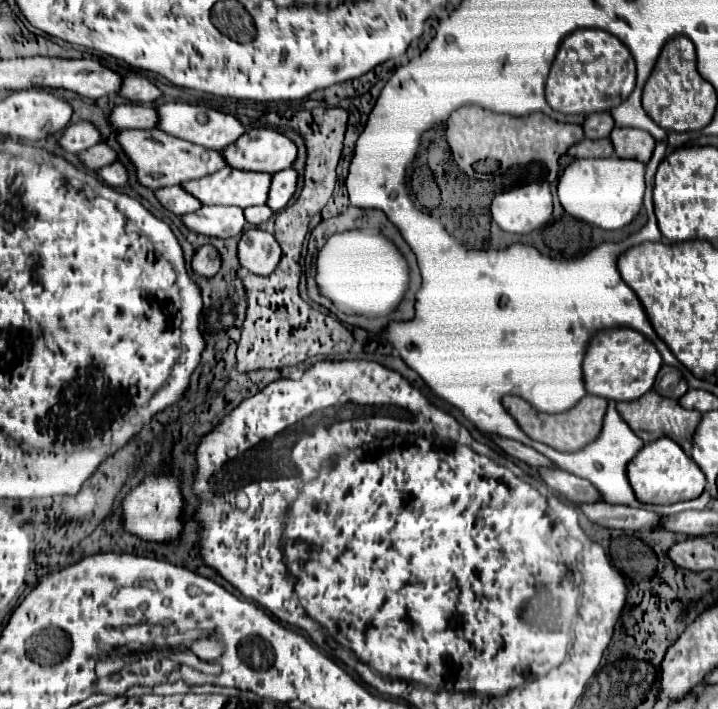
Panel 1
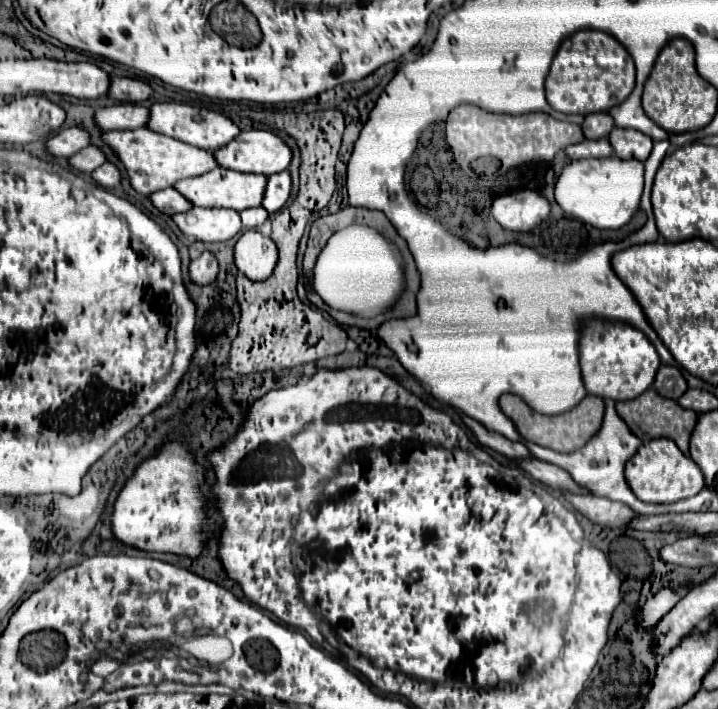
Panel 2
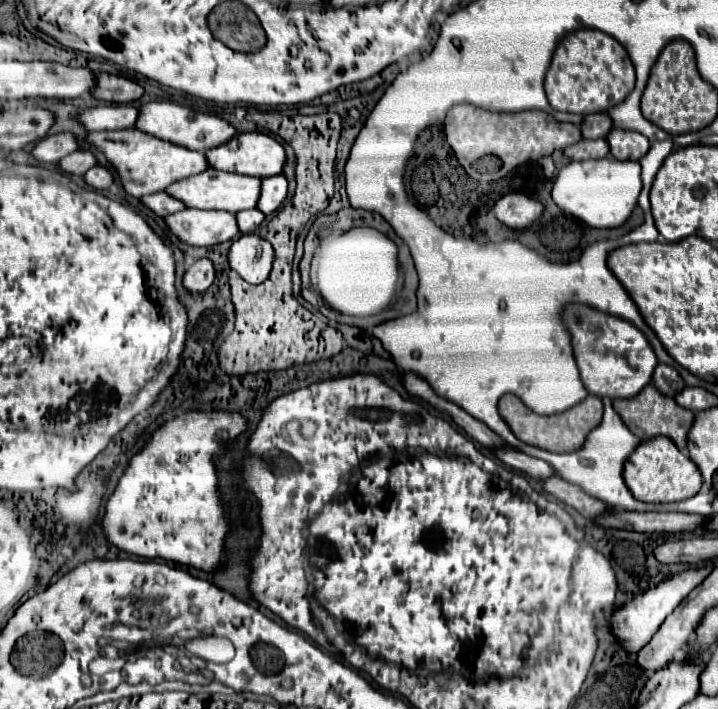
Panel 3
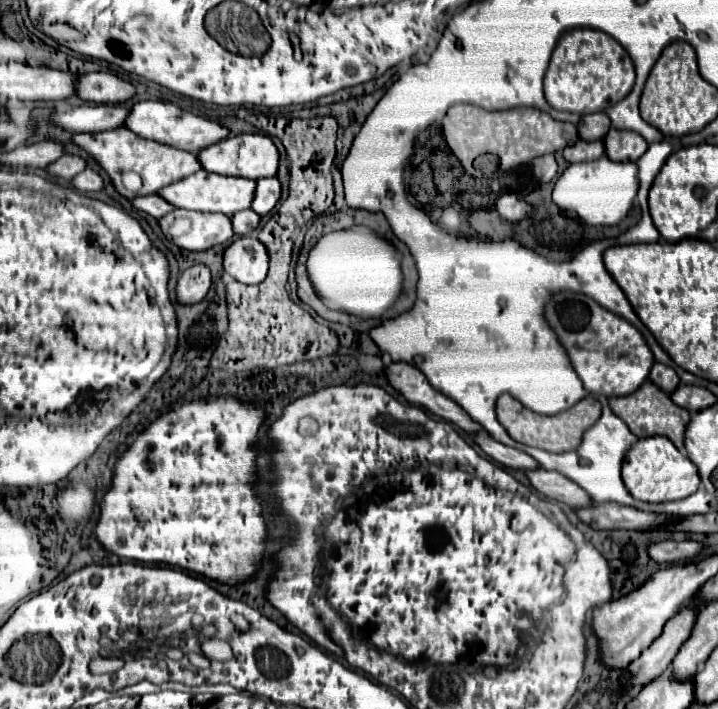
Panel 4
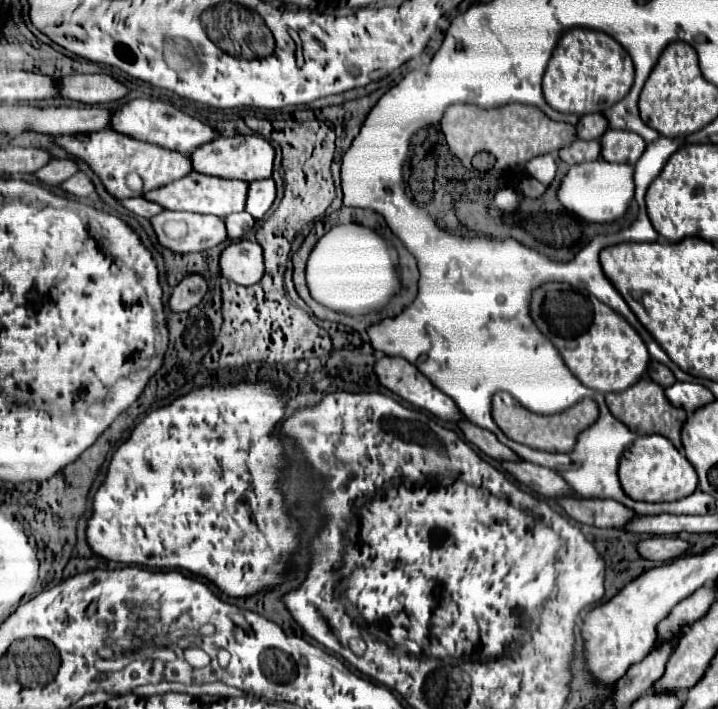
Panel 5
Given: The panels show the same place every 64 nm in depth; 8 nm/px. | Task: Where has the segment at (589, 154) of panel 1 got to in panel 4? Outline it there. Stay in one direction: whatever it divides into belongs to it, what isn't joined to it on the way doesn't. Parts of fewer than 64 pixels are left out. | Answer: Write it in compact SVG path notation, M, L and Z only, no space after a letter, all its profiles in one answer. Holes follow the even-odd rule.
M578 140L572 146L566 146L566 150L562 150L562 156L572 164L572 162L584 162L584 160L594 160L604 156L604 144L602 140L594 140L594 142L586 142L586 140Z

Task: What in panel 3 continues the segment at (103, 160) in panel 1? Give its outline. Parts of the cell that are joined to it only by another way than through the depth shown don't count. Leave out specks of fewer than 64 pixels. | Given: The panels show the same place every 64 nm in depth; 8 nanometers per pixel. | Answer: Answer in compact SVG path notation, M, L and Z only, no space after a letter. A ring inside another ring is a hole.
M74 152L74 154L68 154L66 158L62 158L58 162L58 168L70 176L82 176L86 170L90 170L92 166L96 164L92 152Z

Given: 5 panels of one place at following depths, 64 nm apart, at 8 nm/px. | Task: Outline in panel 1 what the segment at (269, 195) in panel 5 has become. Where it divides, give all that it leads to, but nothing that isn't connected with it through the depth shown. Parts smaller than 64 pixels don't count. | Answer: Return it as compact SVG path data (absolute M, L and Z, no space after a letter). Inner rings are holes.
M282 170L282 174L274 174L266 206L270 206L270 210L274 212L280 212L288 204L288 200L294 196L296 180L298 178L294 170Z

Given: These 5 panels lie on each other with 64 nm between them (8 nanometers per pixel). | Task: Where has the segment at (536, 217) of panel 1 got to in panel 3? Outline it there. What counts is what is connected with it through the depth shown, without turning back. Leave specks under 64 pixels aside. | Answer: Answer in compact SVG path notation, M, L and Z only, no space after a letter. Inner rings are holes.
M510 192L496 202L494 212L502 224L510 228L526 228L542 216L542 204L526 193Z

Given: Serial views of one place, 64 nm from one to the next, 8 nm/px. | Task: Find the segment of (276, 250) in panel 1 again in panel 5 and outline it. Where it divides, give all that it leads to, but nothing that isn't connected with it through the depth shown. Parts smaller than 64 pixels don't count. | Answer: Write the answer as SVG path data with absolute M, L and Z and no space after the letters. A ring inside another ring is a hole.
M230 242L220 254L220 274L234 284L252 286L264 276L264 258L258 242Z

